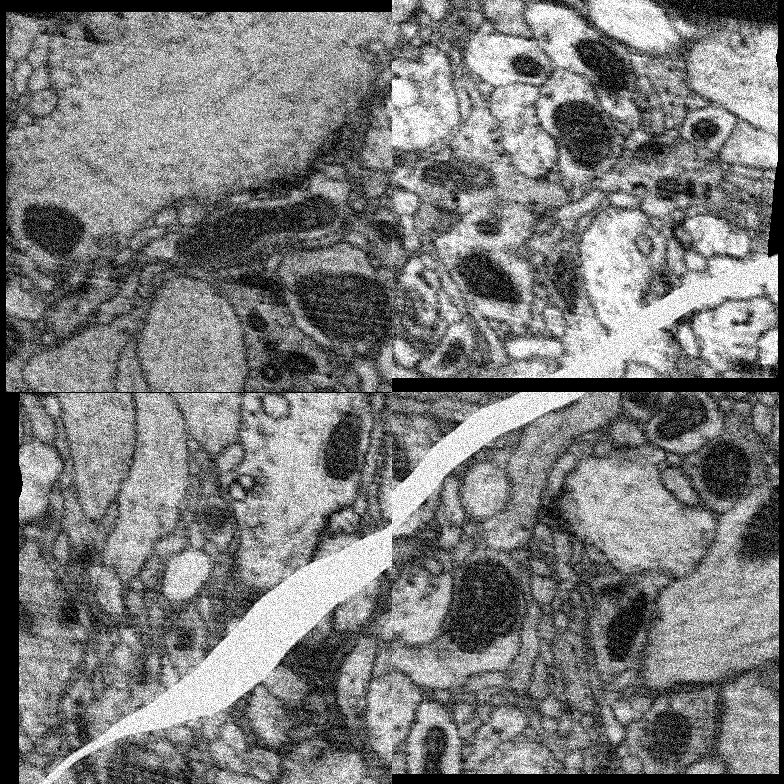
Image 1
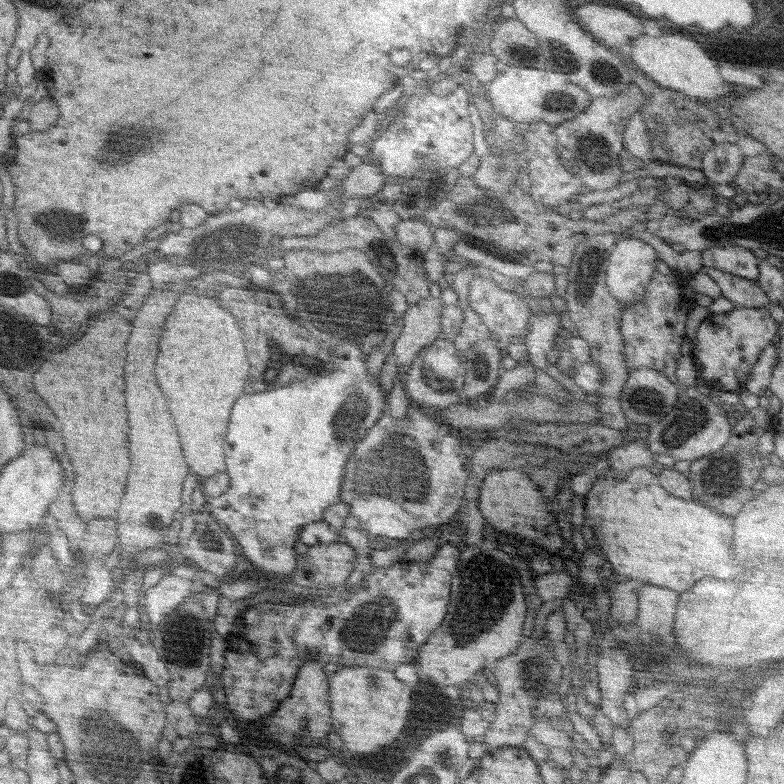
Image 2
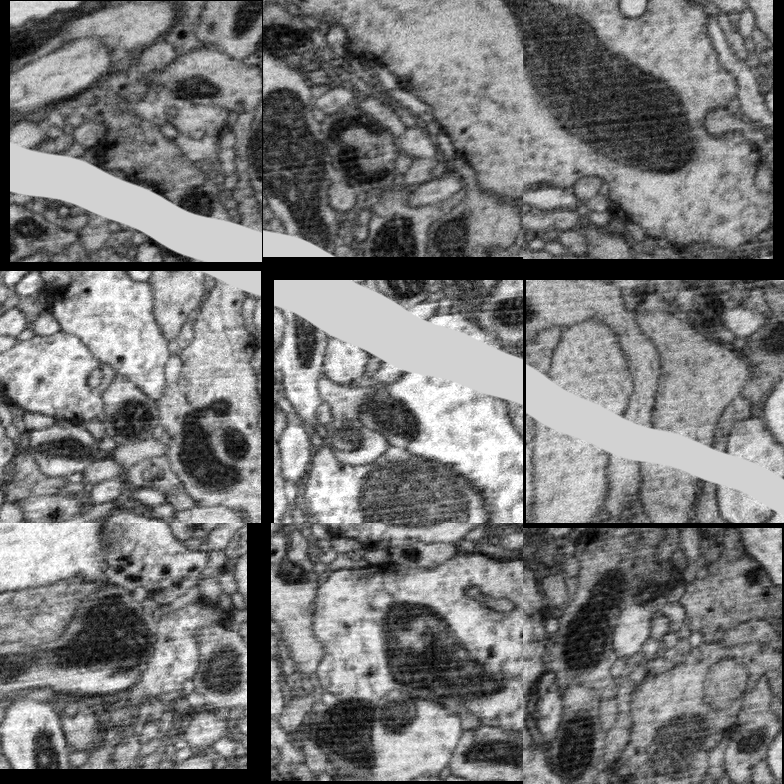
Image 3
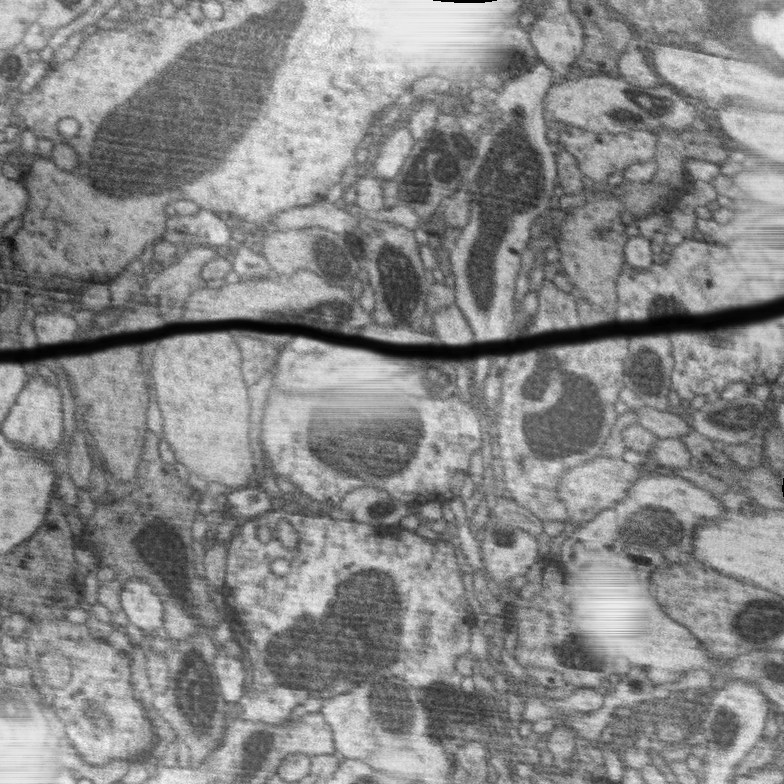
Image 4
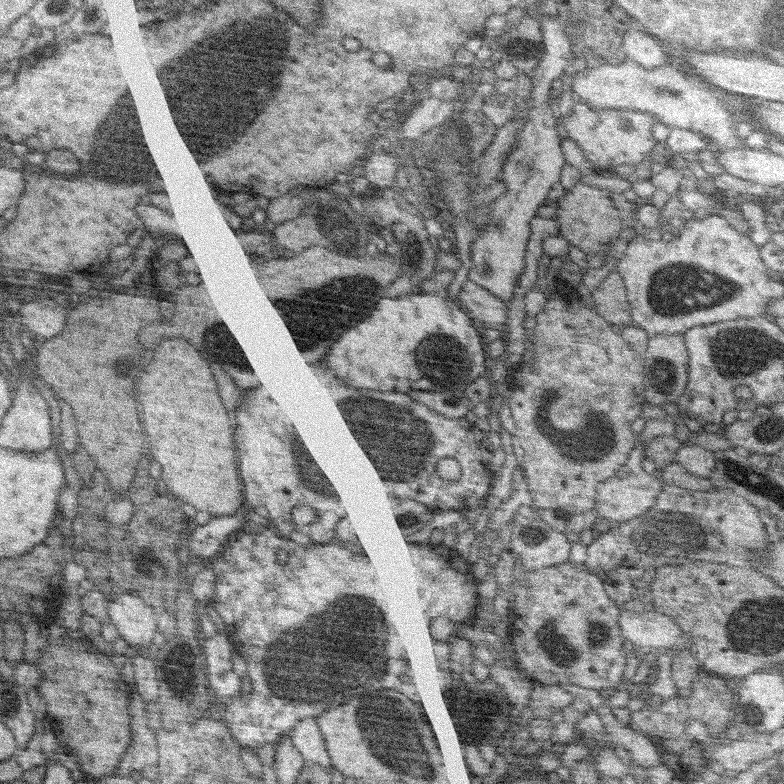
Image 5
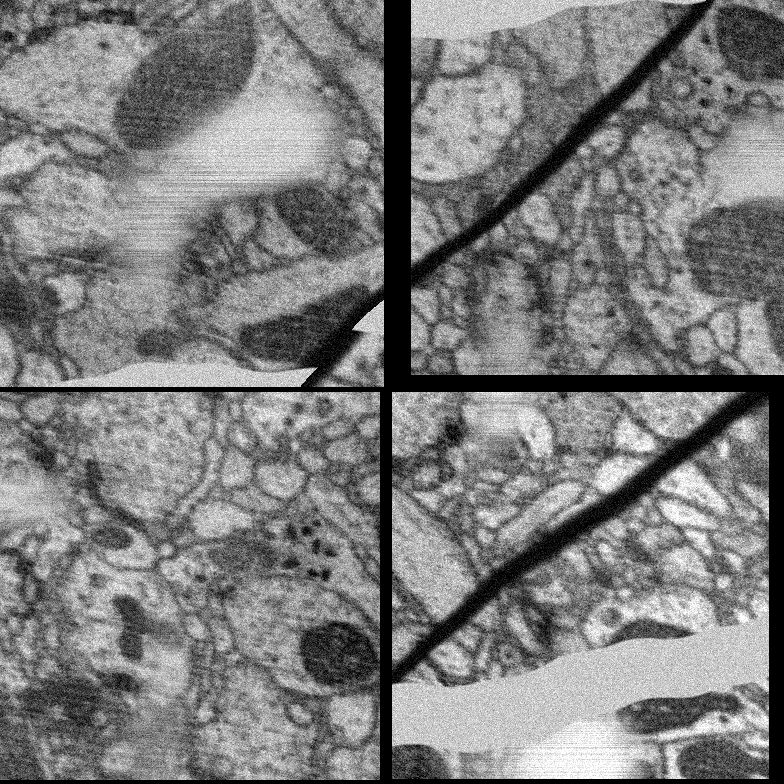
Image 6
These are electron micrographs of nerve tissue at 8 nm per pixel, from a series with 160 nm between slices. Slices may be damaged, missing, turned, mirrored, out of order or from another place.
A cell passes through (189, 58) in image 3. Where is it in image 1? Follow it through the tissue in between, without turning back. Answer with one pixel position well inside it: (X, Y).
(500, 59)

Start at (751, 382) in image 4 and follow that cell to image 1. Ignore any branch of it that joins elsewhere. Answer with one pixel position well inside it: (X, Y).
(728, 336)

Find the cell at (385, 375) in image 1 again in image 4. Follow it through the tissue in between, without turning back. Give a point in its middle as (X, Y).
(449, 325)

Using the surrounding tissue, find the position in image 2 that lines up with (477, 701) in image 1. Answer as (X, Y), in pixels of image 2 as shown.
(474, 699)

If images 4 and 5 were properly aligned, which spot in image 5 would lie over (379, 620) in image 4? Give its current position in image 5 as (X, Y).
(369, 638)

